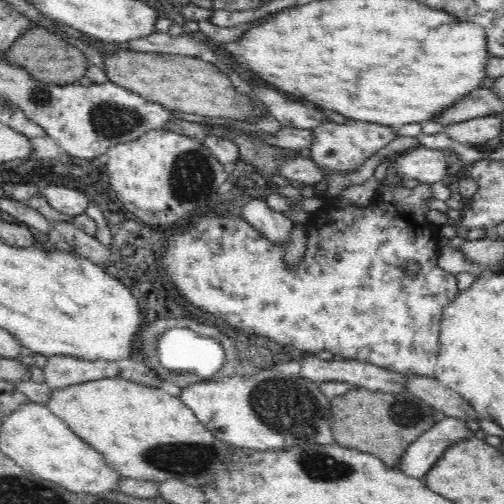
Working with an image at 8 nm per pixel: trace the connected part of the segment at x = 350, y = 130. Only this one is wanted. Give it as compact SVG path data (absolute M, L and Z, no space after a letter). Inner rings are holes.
M325 115L318 120L314 128L310 129L310 158L320 168L335 171L335 173L348 173L358 169L360 165L376 154L380 148L388 146L398 138L397 128L384 126L376 122L366 122L362 119L347 118L344 124L338 124L334 120L326 118Z

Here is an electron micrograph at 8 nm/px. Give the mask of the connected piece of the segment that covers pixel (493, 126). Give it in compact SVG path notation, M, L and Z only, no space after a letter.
M486 115L448 125L443 131L460 144L480 147L489 144L490 141L493 142L492 138L500 136L502 121L495 115Z

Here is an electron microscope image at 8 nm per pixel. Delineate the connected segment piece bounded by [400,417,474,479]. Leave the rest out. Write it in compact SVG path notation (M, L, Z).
M444 417L432 429L414 441L405 454L400 470L414 478L425 478L427 472L438 464L442 454L455 444L473 439L474 432L468 428L465 420L456 417Z

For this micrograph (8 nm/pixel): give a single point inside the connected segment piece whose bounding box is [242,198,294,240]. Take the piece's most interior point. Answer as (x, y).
(275, 224)

